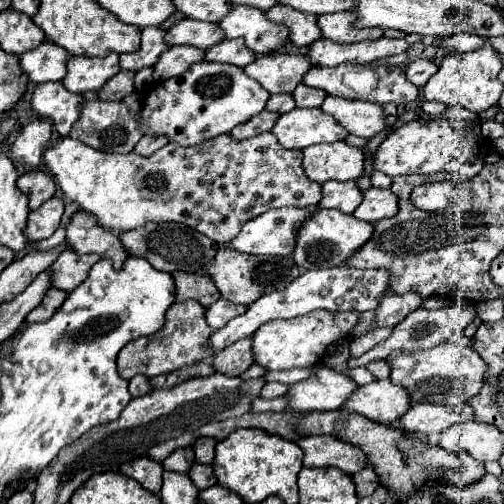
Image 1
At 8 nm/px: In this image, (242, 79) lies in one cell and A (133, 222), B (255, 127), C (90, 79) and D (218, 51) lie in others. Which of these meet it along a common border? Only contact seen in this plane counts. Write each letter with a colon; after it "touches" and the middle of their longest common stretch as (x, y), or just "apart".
A: touches (197, 143)
B: touches (247, 121)
C: apart
D: touches (224, 62)

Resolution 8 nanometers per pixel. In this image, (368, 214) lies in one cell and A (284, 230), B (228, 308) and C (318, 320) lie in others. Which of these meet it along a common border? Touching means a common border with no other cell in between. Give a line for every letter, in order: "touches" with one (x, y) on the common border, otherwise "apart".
A: apart
B: apart
C: apart

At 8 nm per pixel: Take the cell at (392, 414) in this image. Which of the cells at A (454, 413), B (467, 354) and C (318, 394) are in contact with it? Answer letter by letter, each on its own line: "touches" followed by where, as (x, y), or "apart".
A: touches (404, 413)
B: touches (403, 388)
C: touches (349, 397)

